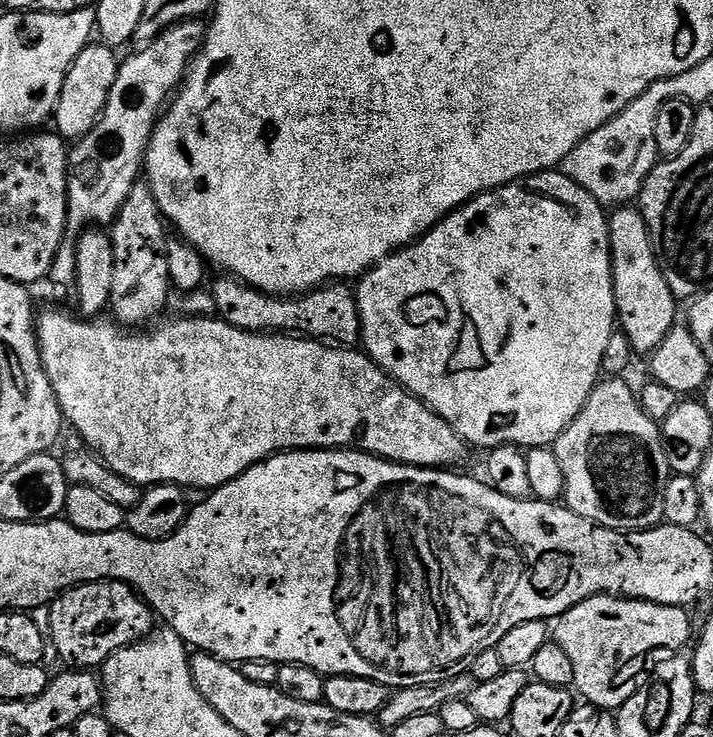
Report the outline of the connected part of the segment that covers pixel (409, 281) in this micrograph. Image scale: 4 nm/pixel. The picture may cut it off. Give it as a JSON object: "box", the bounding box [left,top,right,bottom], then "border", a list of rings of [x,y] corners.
{"box":[355,171,617,450],"border":[[[563,171],[537,172],[501,188],[495,188],[474,197],[456,208],[444,220],[436,223],[426,235],[393,252],[379,264],[359,277],[355,285],[356,305],[360,315],[360,339],[363,351],[383,372],[428,405],[464,439],[465,445],[483,450],[515,444],[521,450],[546,448],[555,445],[566,426],[578,418],[590,394],[601,379],[603,354],[617,327],[612,277],[612,251],[610,250],[609,213],[582,186],[578,186]]]}

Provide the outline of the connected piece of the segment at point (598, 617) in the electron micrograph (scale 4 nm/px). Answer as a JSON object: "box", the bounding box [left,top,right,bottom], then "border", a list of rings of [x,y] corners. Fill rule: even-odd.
{"box":[554,594,694,710],"border":[[[619,594],[591,596],[559,616],[554,624],[554,642],[566,650],[566,658],[574,665],[572,684],[575,691],[580,691],[591,707],[618,710],[646,679],[645,673],[632,668],[632,664],[646,659],[651,652],[675,654],[689,647],[694,628],[692,632],[688,614],[688,608],[627,600]]]}

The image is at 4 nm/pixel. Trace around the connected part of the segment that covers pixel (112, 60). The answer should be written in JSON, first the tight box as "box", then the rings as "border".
{"box":[54,42,121,141],"border":[[[90,42],[74,58],[66,78],[62,82],[62,94],[56,103],[54,113],[55,131],[63,136],[65,141],[81,140],[98,122],[102,110],[106,106],[106,98],[110,98],[110,86],[114,86],[114,78],[118,74],[121,61],[111,47],[103,42]]]}

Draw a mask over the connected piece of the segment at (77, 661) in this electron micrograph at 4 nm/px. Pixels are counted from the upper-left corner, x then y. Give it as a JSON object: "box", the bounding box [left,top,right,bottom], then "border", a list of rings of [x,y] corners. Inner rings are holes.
{"box":[46,580,154,670],"border":[[[96,580],[92,584],[78,584],[75,588],[60,593],[52,601],[47,612],[46,628],[50,633],[51,647],[68,663],[65,665],[75,666],[80,670],[99,669],[104,660],[110,658],[110,654],[138,643],[154,630],[154,613],[150,605],[140,597],[131,584],[123,584],[120,580]]]}

